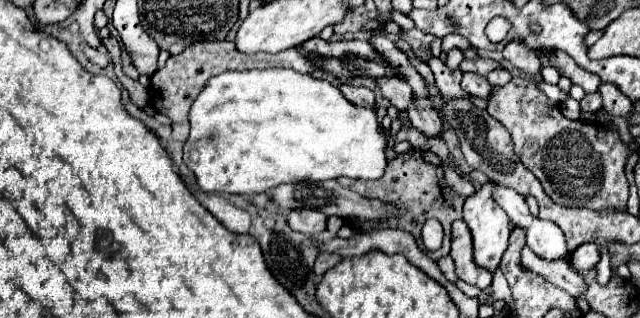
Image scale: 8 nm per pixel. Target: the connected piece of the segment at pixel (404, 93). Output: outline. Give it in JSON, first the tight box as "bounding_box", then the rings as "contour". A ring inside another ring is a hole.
{"bounding_box":[376,76,412,110],"contour":[[[396,76],[394,78],[378,78],[376,82],[378,82],[384,98],[388,98],[392,106],[402,108],[402,110],[408,108],[410,100],[412,100],[412,92],[410,92],[408,84],[402,84],[402,80]]]}

